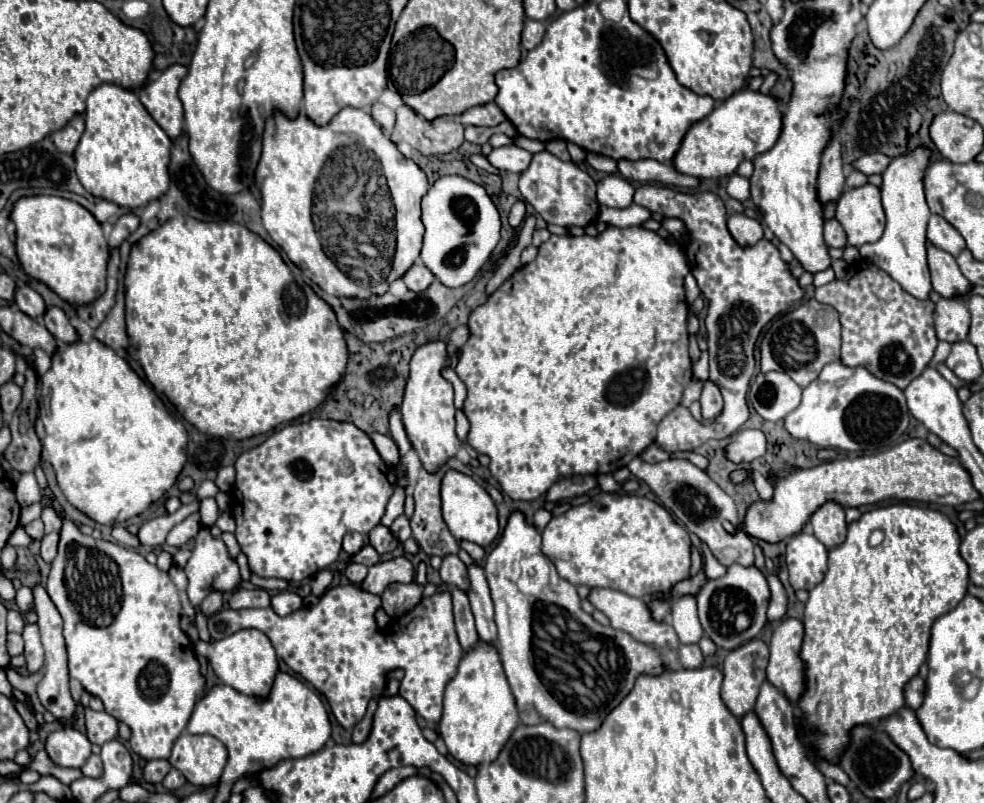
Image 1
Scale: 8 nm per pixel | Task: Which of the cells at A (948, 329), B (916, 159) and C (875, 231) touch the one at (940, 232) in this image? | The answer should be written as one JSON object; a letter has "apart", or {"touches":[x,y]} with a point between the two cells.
{"A":"apart","B":{"touches":[926,228]},"C":"apart"}

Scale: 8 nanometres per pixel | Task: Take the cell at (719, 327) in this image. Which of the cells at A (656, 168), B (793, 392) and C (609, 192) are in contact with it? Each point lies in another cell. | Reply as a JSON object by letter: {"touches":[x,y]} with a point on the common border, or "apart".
{"A":{"touches":[656,183]},"B":{"touches":[749,390]},"C":{"touches":[633,194]}}

